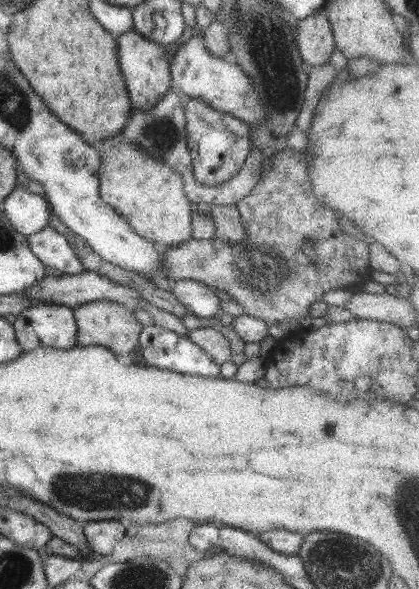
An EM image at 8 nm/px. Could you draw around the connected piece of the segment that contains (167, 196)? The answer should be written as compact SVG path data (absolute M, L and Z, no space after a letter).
M102 139L96 145L100 154L98 167L99 198L114 209L140 237L158 249L176 247L191 238L192 212L186 199L181 176L168 165L148 157L130 141Z

